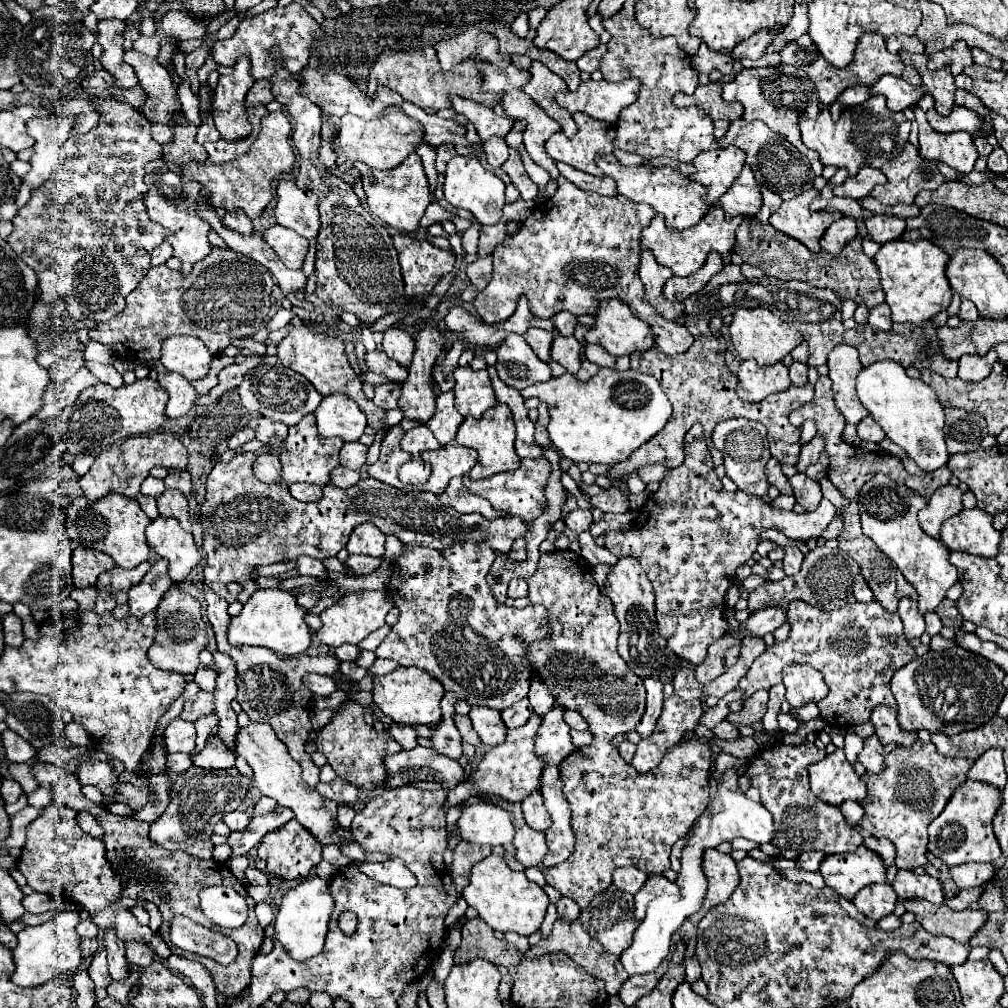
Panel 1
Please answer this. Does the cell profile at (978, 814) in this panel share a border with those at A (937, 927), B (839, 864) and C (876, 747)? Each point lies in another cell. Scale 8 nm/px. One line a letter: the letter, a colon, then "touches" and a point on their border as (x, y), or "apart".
A: apart
B: apart
C: apart

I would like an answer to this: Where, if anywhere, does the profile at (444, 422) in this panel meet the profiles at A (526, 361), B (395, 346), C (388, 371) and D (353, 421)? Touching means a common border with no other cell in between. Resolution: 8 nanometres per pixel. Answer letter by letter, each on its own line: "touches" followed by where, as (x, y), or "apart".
A: apart
B: apart
C: apart
D: apart

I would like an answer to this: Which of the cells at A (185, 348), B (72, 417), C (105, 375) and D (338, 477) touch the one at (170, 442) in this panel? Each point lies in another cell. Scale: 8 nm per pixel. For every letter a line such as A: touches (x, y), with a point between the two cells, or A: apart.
A: apart
B: touches (121, 442)
C: apart
D: apart

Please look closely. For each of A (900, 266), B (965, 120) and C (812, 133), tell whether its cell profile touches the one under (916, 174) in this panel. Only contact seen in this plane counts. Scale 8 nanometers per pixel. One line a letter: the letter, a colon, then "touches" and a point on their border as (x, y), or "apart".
A: apart
B: apart
C: touches (894, 157)

